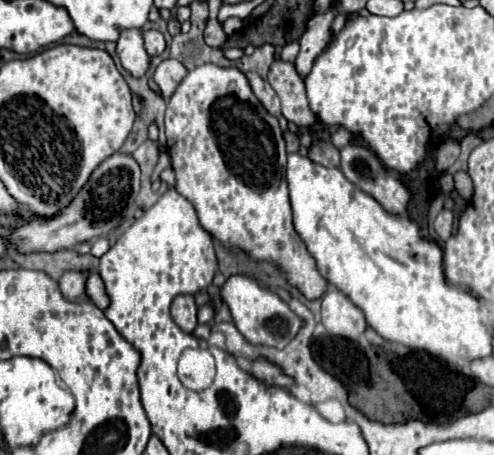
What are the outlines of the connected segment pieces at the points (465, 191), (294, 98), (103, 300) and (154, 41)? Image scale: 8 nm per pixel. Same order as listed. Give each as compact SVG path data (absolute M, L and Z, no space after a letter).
M454 174L454 182L456 182L456 192L464 198L464 200L470 200L472 198L472 178L468 174Z
M274 60L268 72L268 82L282 100L282 114L288 122L300 128L312 128L318 120L308 108L308 96L304 92L304 78L296 72L294 64Z
M88 272L86 278L86 288L84 288L86 296L90 298L92 304L96 304L100 310L108 308L108 296L104 296L104 282L100 280L100 276L96 276L96 272Z
M148 30L144 32L144 46L150 56L158 56L166 50L166 40L158 30Z

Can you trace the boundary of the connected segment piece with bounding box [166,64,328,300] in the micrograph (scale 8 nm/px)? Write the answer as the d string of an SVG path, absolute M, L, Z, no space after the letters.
M204 64L190 70L168 100L166 148L176 174L176 192L192 202L198 212L200 226L216 238L222 248L240 248L256 262L266 260L274 264L288 284L298 288L308 300L318 300L324 292L328 292L328 280L320 276L316 260L312 260L312 254L292 224L288 180L284 176L288 152L278 118L264 110L244 72L216 64Z

